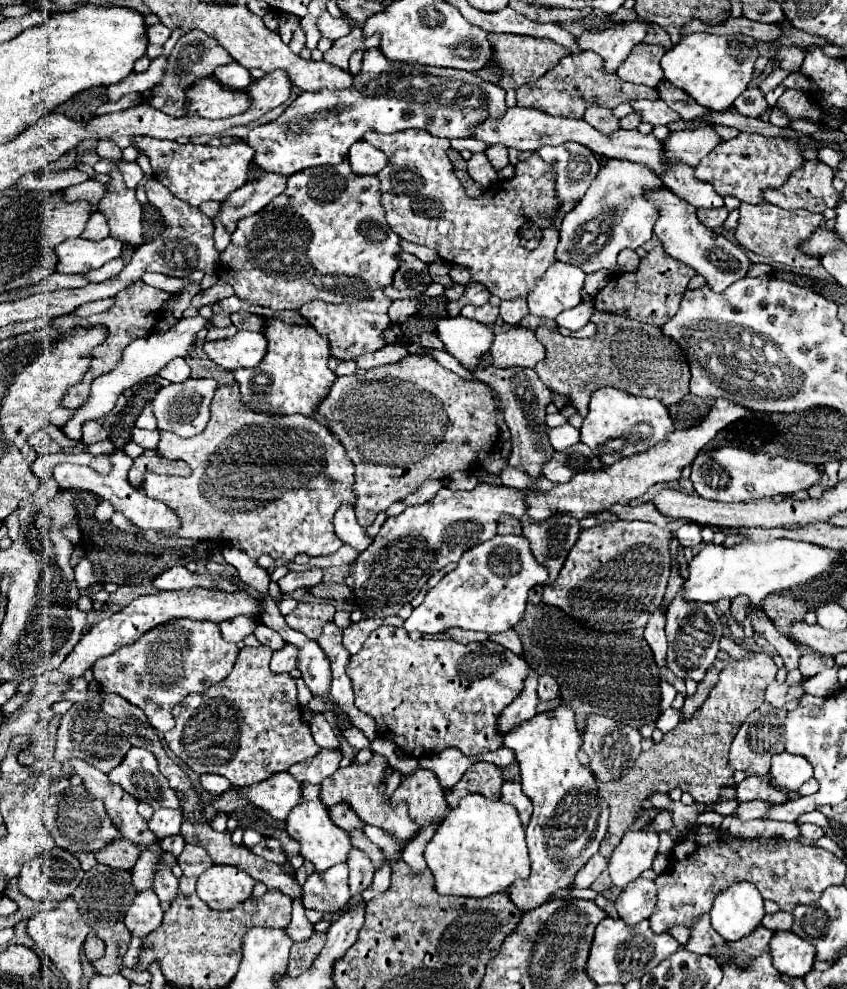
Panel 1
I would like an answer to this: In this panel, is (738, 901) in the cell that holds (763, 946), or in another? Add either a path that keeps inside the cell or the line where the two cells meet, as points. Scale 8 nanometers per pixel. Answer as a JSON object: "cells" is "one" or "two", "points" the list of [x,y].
{"cells":"two","points":[[727,942],[742,940],[744,937],[750,935],[751,932],[754,932],[755,928],[760,927],[760,925]]}

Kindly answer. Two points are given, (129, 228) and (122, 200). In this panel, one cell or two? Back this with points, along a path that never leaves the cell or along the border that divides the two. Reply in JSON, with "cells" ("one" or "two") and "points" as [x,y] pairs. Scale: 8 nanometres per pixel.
{"cells":"one","points":[[124,214]]}

